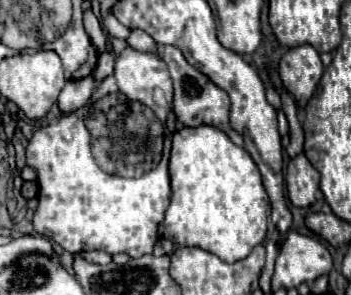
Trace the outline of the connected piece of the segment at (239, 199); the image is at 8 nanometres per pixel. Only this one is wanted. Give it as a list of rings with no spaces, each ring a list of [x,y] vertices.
[[[201,125],[201,127],[183,127],[173,135],[173,149],[169,159],[169,175],[171,175],[171,205],[159,225],[159,237],[171,240],[181,247],[201,247],[211,251],[219,259],[227,263],[235,263],[247,253],[263,243],[267,235],[267,213],[269,213],[269,197],[261,183],[261,173],[253,163],[251,155],[237,147],[223,131]]]

